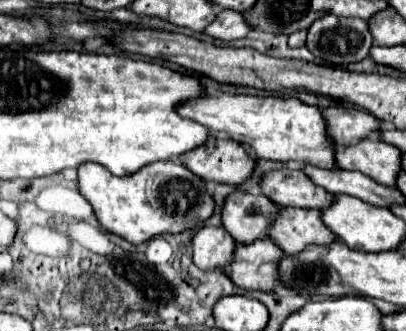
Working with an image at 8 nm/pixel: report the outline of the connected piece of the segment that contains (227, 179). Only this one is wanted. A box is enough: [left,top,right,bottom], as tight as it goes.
[181,138,255,186]

